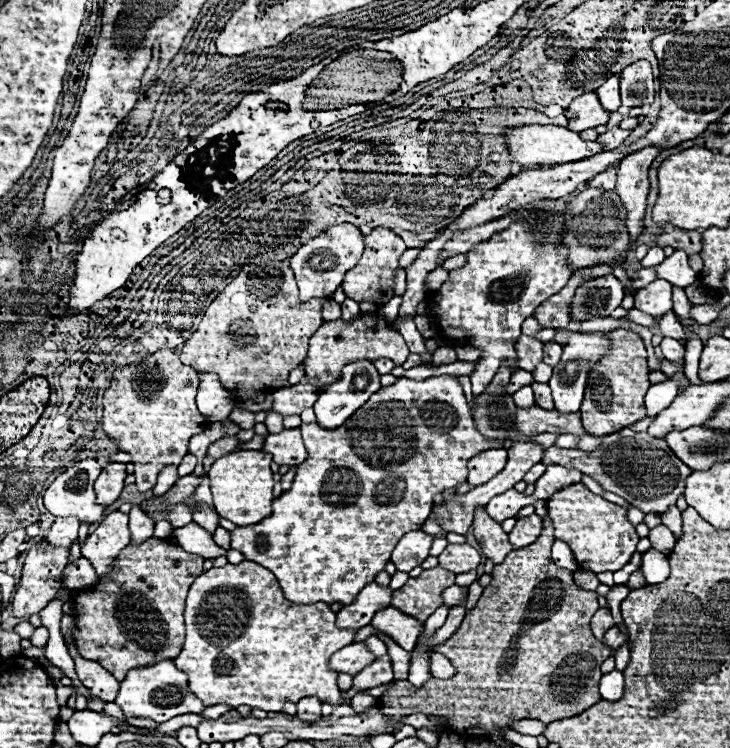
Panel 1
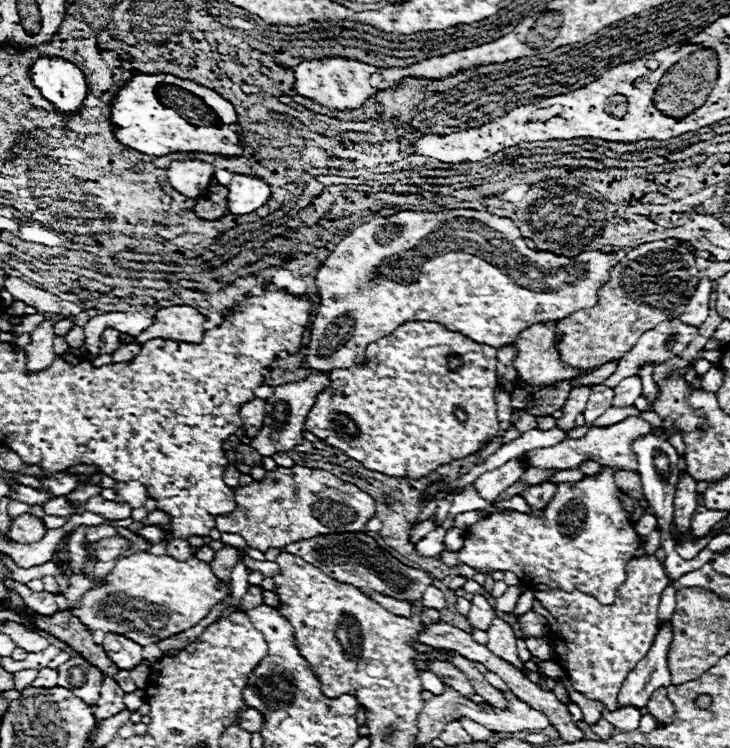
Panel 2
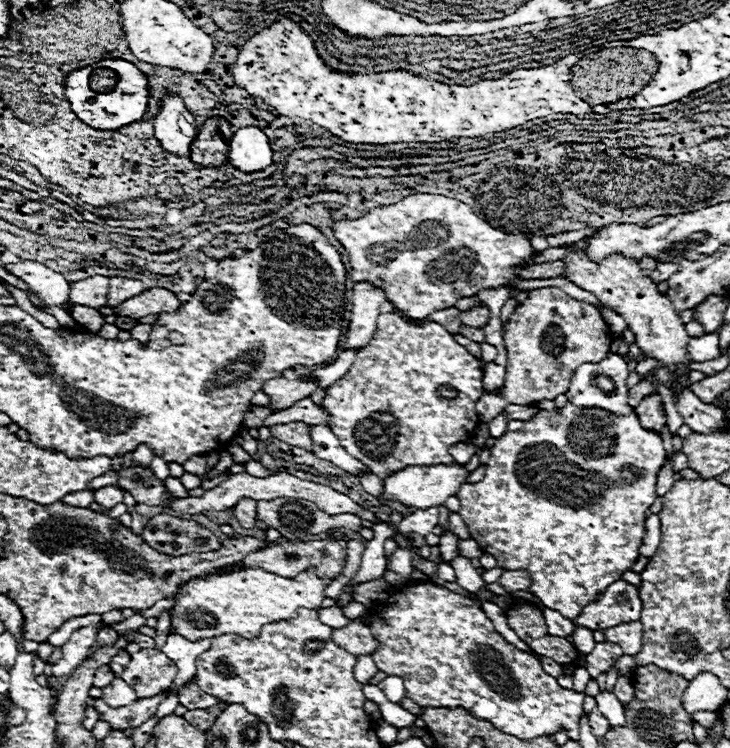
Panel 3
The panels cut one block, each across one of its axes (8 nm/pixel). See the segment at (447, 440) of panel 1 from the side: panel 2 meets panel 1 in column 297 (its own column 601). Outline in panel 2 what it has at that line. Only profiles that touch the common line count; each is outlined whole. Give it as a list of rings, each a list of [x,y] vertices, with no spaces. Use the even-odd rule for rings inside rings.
[[[602,466],[602,472],[598,476],[586,476],[578,484],[558,484],[558,490],[550,504],[542,512],[520,514],[520,512],[508,512],[508,514],[488,514],[480,522],[472,524],[464,532],[464,546],[454,554],[448,550],[442,550],[436,558],[444,562],[448,568],[458,568],[460,564],[466,564],[474,568],[476,574],[492,574],[492,572],[514,572],[522,584],[528,588],[534,588],[536,584],[548,584],[552,588],[560,590],[580,590],[582,594],[598,598],[602,604],[612,604],[618,586],[626,578],[626,564],[634,558],[636,550],[640,548],[640,536],[634,532],[634,526],[624,512],[620,500],[616,498],[616,484],[614,484],[614,470],[608,470],[608,466]]]

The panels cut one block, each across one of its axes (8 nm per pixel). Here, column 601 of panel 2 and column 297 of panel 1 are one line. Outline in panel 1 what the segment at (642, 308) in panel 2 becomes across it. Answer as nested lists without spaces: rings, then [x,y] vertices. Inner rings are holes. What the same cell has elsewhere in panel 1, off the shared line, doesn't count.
[[[258,256],[252,264],[242,266],[240,274],[238,274],[238,276],[242,278],[242,282],[230,282],[230,284],[212,300],[212,304],[206,308],[206,314],[204,314],[204,318],[202,318],[198,330],[196,330],[196,332],[192,334],[192,338],[188,338],[186,344],[182,346],[182,350],[180,350],[180,360],[186,362],[186,366],[192,366],[196,372],[214,372],[214,374],[220,378],[220,382],[222,382],[222,386],[224,386],[226,390],[266,390],[266,388],[272,386],[274,380],[288,380],[288,374],[290,374],[298,364],[302,364],[304,358],[306,358],[306,352],[308,352],[308,338],[322,326],[322,314],[320,314],[320,312],[322,312],[322,304],[324,304],[326,300],[324,300],[324,298],[312,298],[310,302],[300,302],[300,300],[298,300],[298,288],[296,288],[294,274],[286,274],[286,278],[282,278],[282,290],[278,290],[278,294],[274,294],[274,286],[278,286],[278,266],[288,266],[288,262],[264,260],[262,256]]]

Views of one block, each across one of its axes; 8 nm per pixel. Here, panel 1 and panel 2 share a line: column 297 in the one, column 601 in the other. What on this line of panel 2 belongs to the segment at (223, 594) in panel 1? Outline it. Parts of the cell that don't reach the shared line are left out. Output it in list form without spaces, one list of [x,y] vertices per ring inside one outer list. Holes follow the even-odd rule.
[[[656,556],[632,558],[626,566],[626,580],[612,606],[600,604],[582,592],[562,592],[546,584],[534,588],[536,600],[554,616],[558,630],[548,632],[554,644],[554,658],[566,670],[572,686],[590,700],[604,702],[608,710],[618,710],[618,694],[628,672],[648,654],[658,630],[658,604],[670,578]]]

